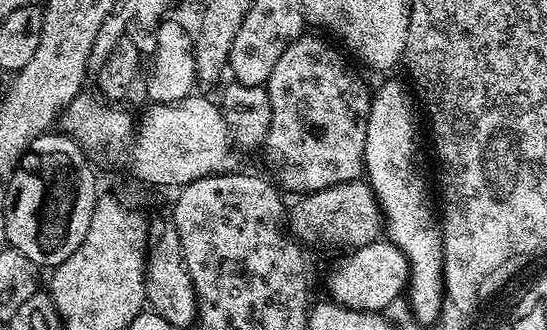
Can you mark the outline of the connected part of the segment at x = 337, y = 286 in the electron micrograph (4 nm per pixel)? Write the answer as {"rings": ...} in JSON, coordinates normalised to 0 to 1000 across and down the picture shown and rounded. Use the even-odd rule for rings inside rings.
{"rings":[[[691,727],[680,733],[678,739],[671,739],[669,745],[656,745],[636,761],[638,770],[633,776],[625,794],[616,794],[609,806],[609,821],[601,830],[601,891],[600,900],[607,906],[607,912],[616,915],[622,927],[633,927],[634,933],[642,933],[644,939],[671,939],[676,945],[704,945],[709,942],[709,927],[717,921],[718,912],[724,909],[726,900],[735,900],[737,882],[742,876],[742,867],[748,858],[748,800],[740,791],[740,782],[733,773],[733,758],[726,745],[718,742],[717,733],[709,727]]]}

